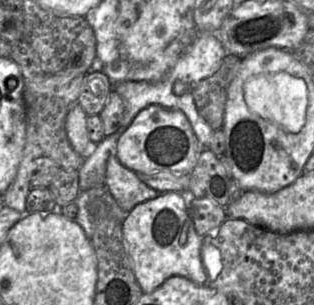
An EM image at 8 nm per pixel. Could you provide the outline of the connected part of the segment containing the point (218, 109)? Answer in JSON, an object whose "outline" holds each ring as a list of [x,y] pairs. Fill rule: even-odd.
{"outline":[[[227,54],[220,68],[200,81],[194,90],[197,110],[214,131],[223,127],[228,88],[241,64],[242,57]]]}

